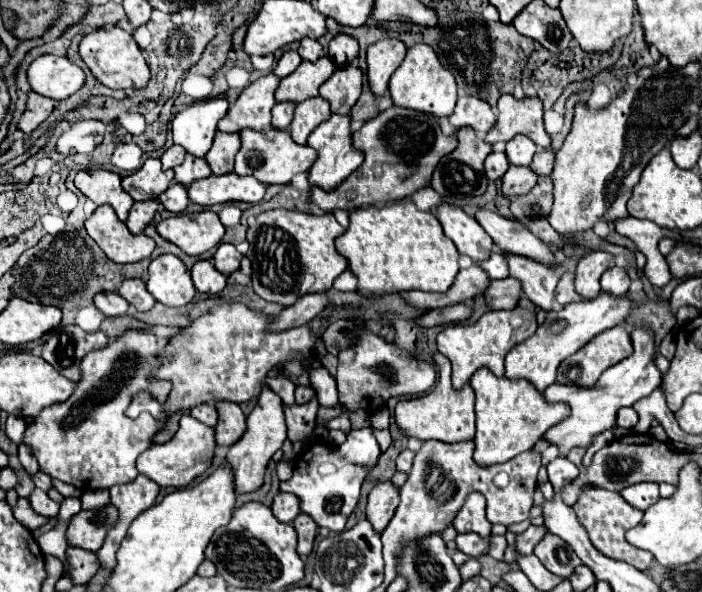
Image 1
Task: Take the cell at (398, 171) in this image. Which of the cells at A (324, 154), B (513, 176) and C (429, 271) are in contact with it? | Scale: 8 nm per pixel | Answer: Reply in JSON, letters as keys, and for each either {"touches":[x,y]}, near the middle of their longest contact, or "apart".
{"A":{"touches":[350,174]},"B":"apart","C":{"touches":[379,204]}}

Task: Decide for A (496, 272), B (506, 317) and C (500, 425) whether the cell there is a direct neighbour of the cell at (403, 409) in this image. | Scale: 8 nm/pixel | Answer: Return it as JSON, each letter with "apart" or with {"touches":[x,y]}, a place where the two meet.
{"A":"apart","B":{"touches":[450,372]},"C":{"touches":[474,409]}}

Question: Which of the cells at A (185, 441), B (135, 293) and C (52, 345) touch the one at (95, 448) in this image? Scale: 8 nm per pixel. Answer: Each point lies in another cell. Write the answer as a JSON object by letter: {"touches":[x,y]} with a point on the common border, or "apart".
{"A":{"touches":[138,456]},"B":"apart","C":{"touches":[84,356]}}

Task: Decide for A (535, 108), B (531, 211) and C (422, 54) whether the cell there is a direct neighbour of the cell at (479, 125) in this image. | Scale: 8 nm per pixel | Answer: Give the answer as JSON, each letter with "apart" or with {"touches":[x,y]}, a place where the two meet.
{"A":{"touches":[493,125]},"B":"apart","C":{"touches":[453,107]}}

